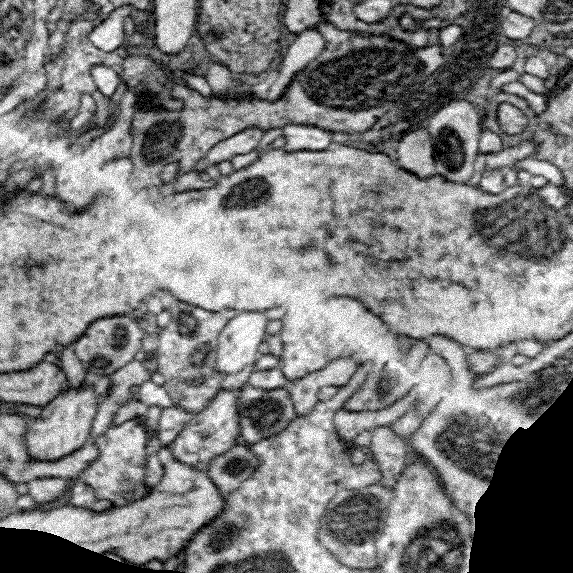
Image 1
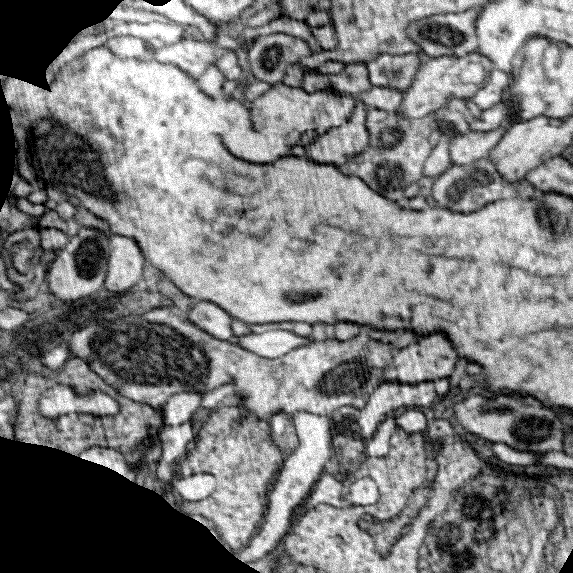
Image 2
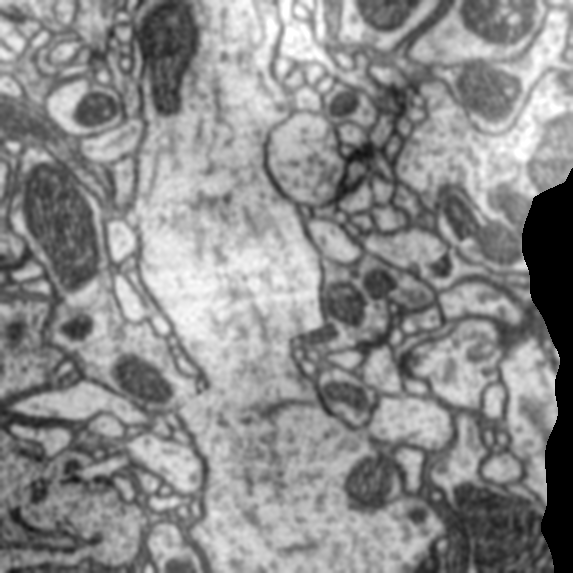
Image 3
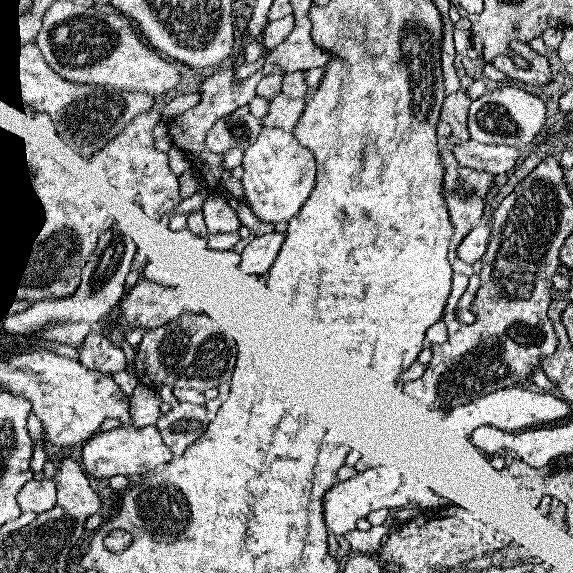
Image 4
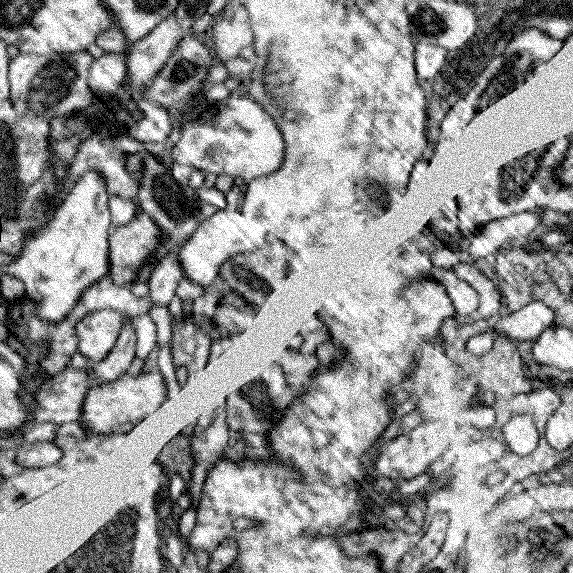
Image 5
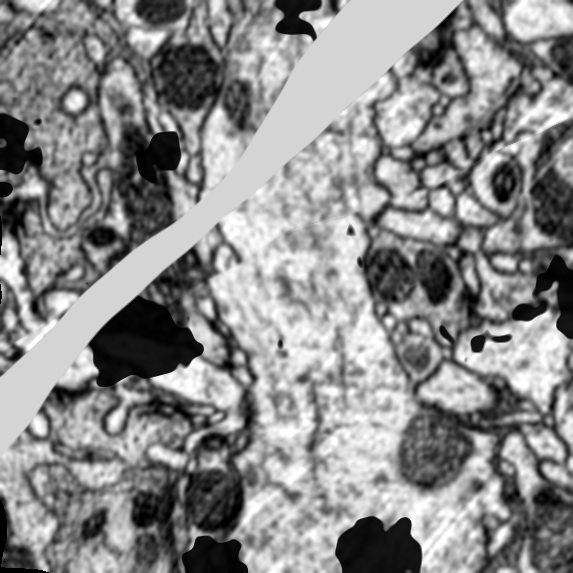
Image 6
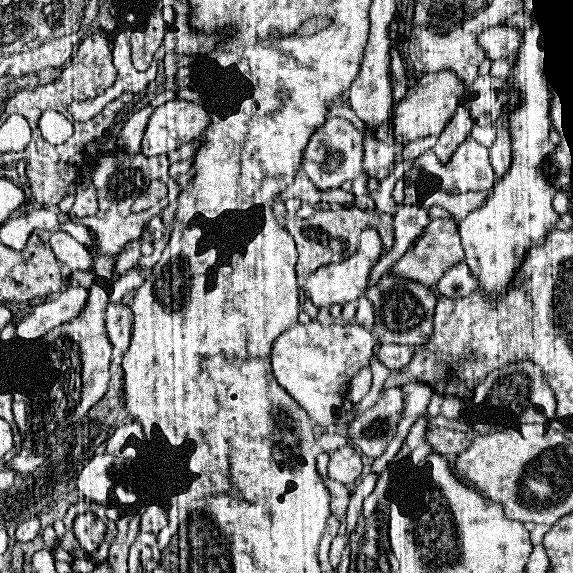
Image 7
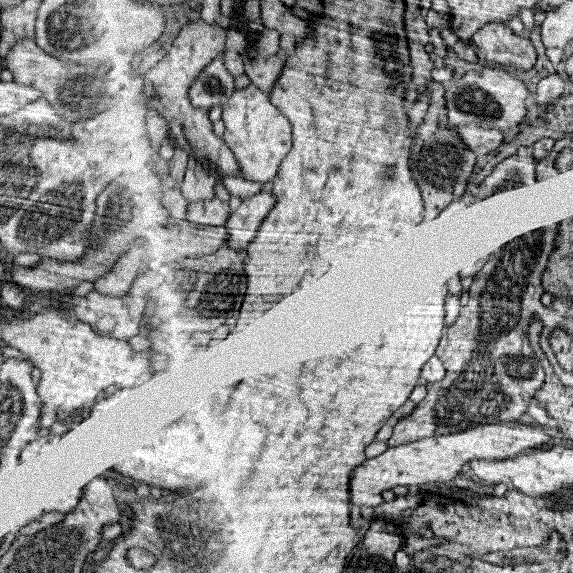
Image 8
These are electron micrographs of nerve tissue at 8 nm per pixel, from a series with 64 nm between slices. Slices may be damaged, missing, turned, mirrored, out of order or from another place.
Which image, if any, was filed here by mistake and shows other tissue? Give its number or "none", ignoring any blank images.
none

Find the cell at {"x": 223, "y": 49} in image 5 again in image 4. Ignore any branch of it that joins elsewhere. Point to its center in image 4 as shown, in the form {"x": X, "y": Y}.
{"x": 271, "y": 87}

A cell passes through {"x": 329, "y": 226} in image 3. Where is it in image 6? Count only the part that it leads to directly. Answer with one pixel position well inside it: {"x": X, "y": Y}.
{"x": 403, "y": 184}

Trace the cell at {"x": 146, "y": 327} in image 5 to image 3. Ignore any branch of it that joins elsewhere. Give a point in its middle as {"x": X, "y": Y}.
{"x": 456, "y": 379}

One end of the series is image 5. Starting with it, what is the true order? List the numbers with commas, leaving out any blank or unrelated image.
5, 7, 1, 2, 3, 4, 8, 6

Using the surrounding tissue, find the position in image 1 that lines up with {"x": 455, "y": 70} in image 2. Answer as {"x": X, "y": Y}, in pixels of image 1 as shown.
{"x": 212, "y": 437}

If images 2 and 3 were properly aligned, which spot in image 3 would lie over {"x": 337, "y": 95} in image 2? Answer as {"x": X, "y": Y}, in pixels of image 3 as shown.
{"x": 358, "y": 179}

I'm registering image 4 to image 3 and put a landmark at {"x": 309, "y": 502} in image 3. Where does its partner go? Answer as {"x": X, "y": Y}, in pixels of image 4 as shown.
{"x": 225, "y": 530}

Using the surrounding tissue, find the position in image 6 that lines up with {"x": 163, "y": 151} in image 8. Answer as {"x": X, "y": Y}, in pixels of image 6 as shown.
{"x": 492, "y": 132}

